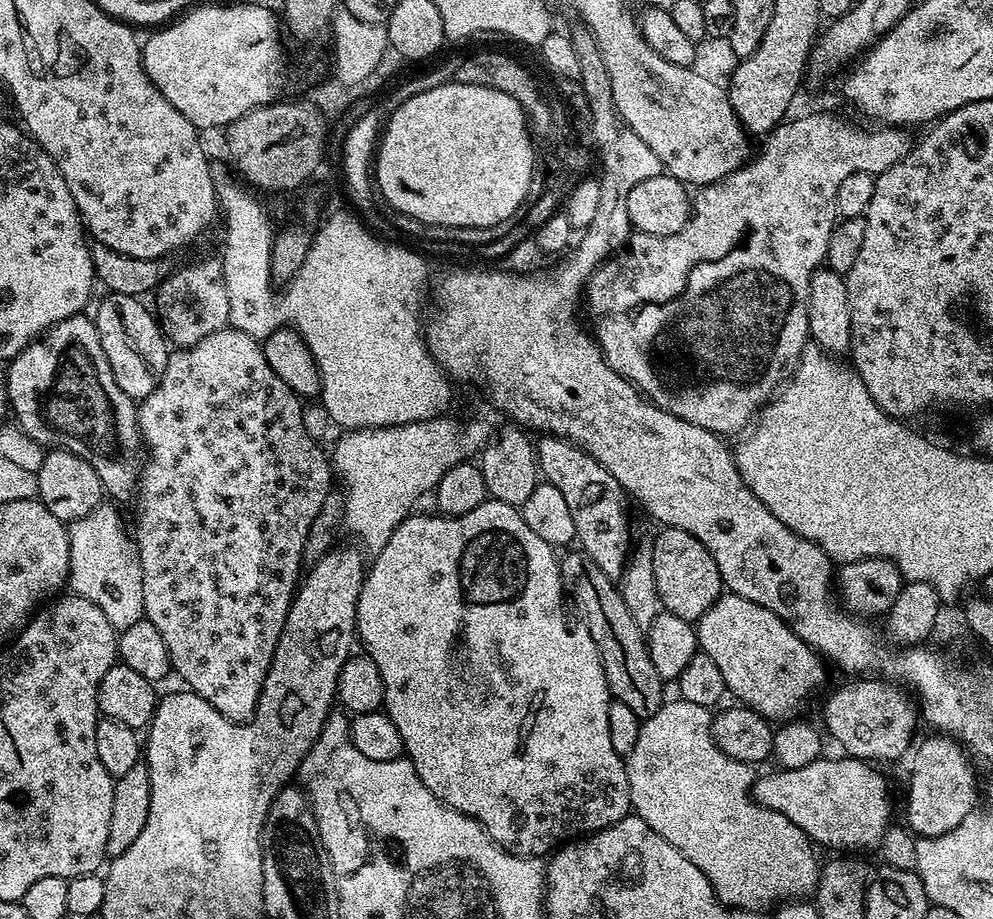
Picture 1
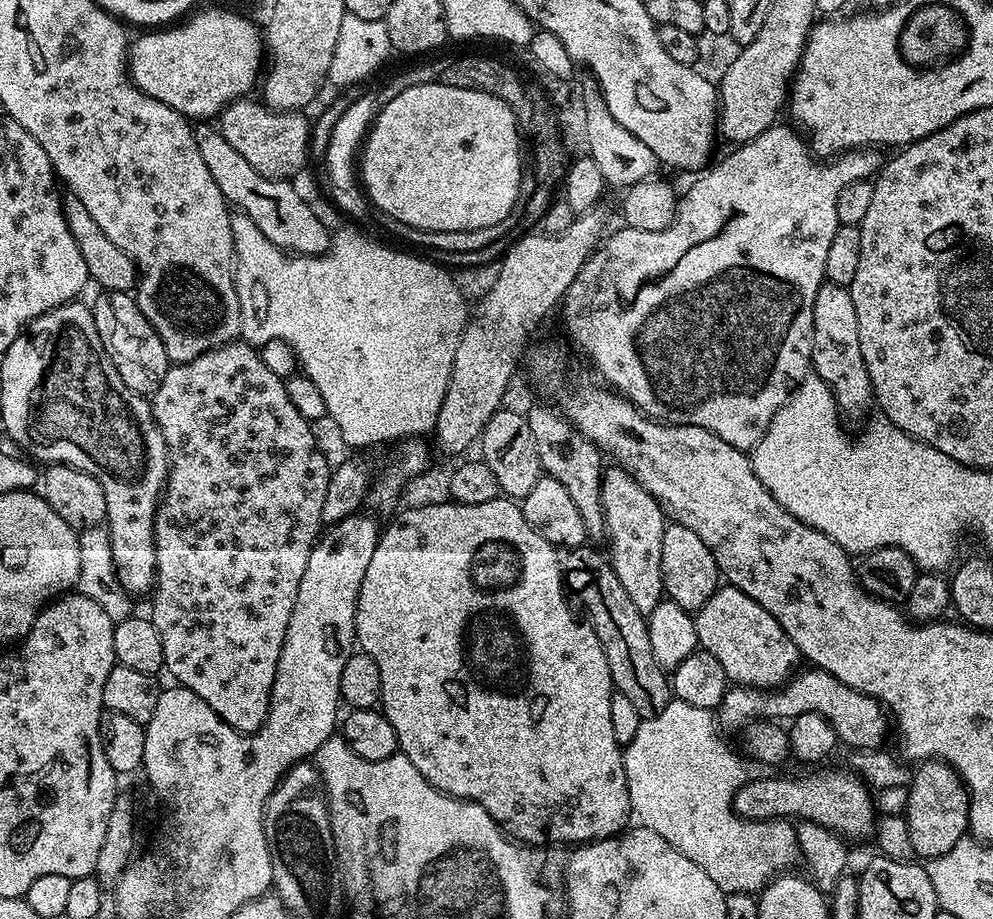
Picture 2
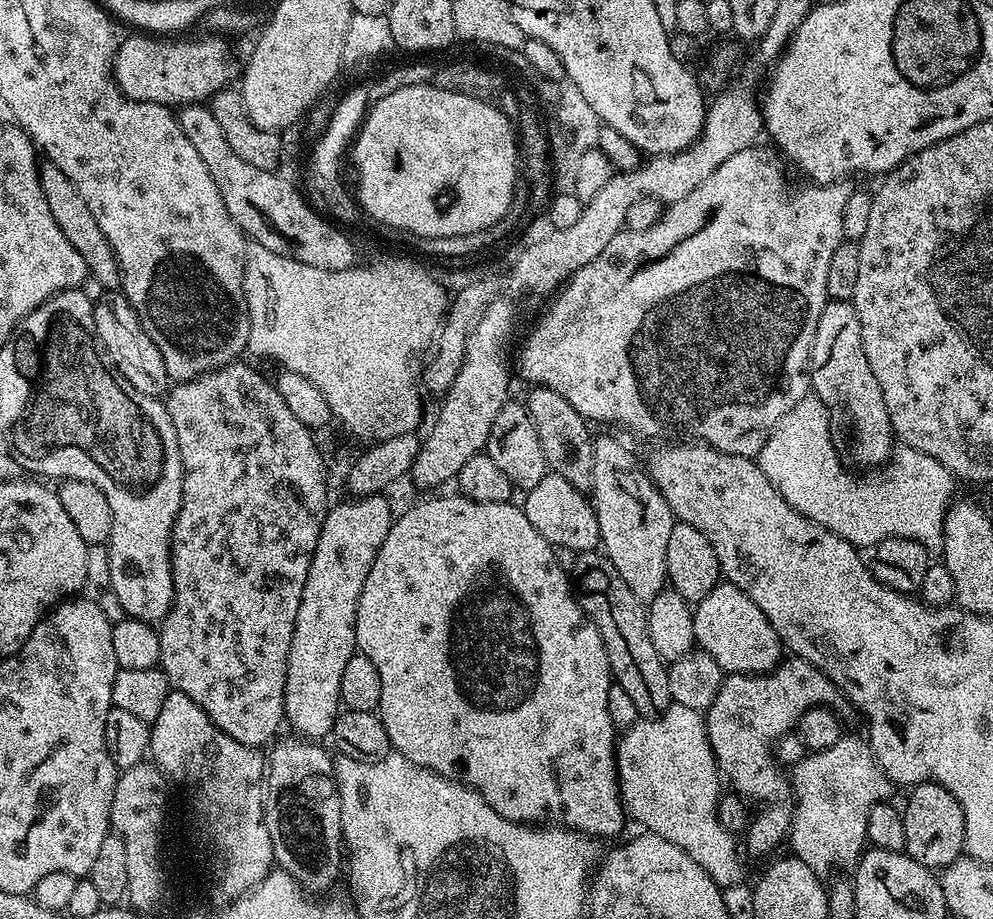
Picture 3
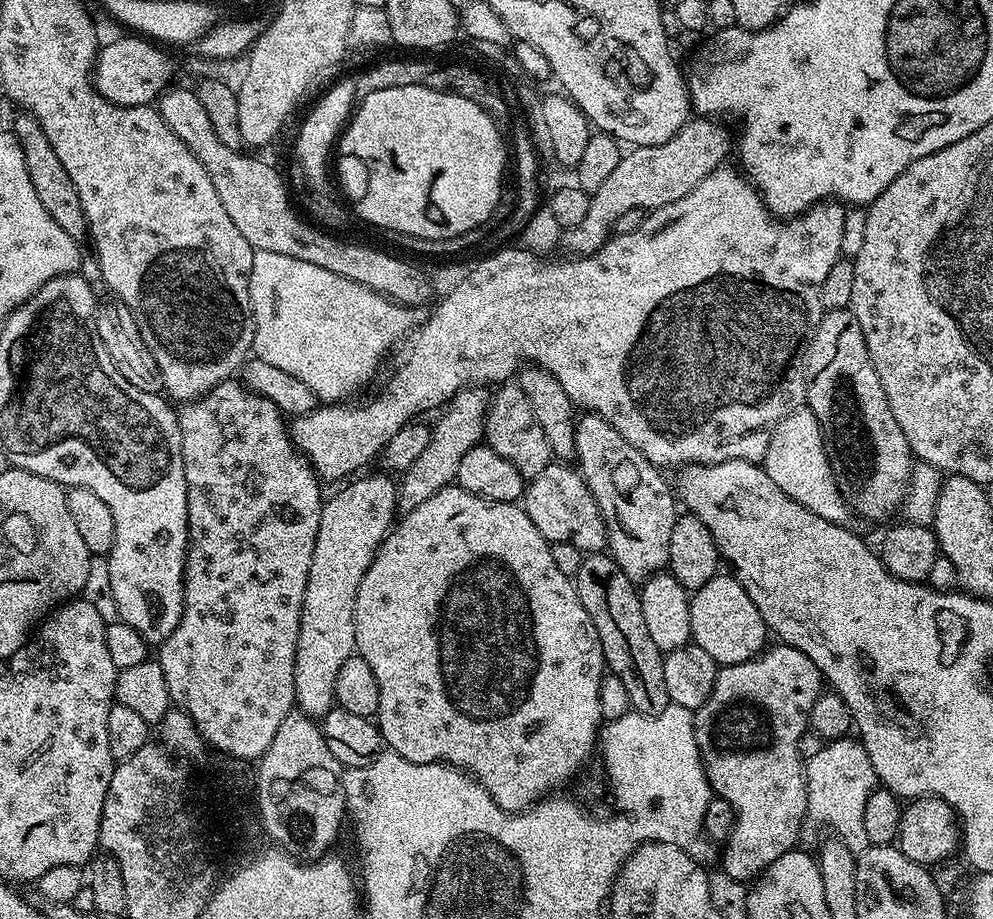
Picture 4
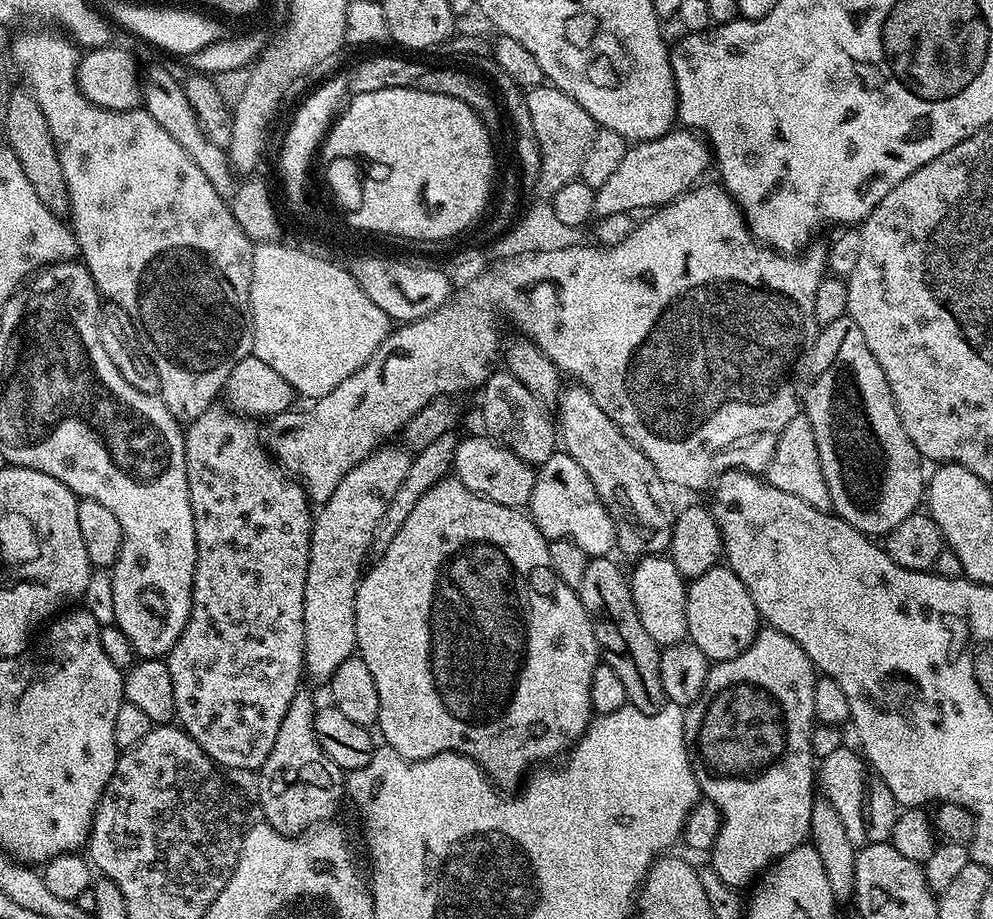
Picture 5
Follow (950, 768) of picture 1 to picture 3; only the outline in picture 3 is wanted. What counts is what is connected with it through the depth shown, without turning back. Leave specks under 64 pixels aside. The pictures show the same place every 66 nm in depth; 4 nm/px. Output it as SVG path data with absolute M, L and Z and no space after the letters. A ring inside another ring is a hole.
M934 783L918 784L911 789L908 805L903 805L904 821L906 822L906 846L904 851L914 862L933 870L943 870L948 865L961 859L965 851L964 835L966 822L962 814L962 806L942 786Z

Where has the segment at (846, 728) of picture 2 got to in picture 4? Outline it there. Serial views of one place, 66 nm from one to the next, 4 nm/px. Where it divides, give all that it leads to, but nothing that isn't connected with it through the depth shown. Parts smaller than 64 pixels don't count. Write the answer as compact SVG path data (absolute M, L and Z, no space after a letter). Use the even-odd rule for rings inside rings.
M783 642L774 644L765 647L753 660L723 665L717 671L710 698L695 709L692 721L708 785L719 799L730 802L736 811L736 824L723 845L722 870L730 874L730 878L745 882L755 881L770 862L797 847L796 839L807 817L805 763L799 754L798 742L804 732L809 731L808 715L820 697L822 677L818 666L814 666L802 650Z

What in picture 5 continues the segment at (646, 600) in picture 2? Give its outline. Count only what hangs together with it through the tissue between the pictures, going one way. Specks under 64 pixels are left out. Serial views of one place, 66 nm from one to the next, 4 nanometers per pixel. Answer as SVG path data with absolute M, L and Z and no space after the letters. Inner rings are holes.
M573 383L571 387L565 387L561 391L558 401L558 409L560 408L558 440L563 451L567 452L570 458L574 458L574 462L578 462L578 466L582 466L582 470L586 470L586 474L594 482L594 490L598 494L598 498L612 515L612 521L616 527L618 552L624 556L632 556L631 558L667 553L674 519L674 507L672 508L672 500L668 497L669 485L665 484L658 474L658 470L654 470L650 458L646 458L646 454L642 454L642 450L638 450L638 446L629 442L622 434L622 430L618 430L618 426L610 418L610 414L606 414L606 410L602 410L602 406L598 406L598 402L594 402L590 390L586 390L577 383Z

